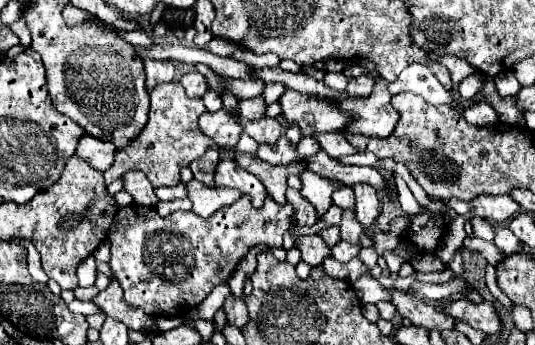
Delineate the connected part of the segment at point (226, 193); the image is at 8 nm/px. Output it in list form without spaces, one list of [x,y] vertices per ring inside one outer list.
[[[191,180],[185,184],[187,196],[193,202],[193,212],[207,218],[221,206],[229,206],[235,200],[241,198],[241,192],[229,190],[229,188],[207,188],[197,180]]]

